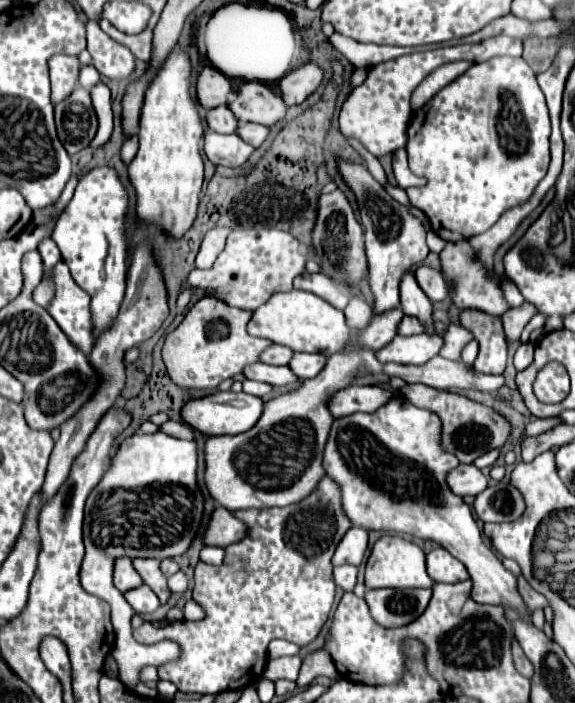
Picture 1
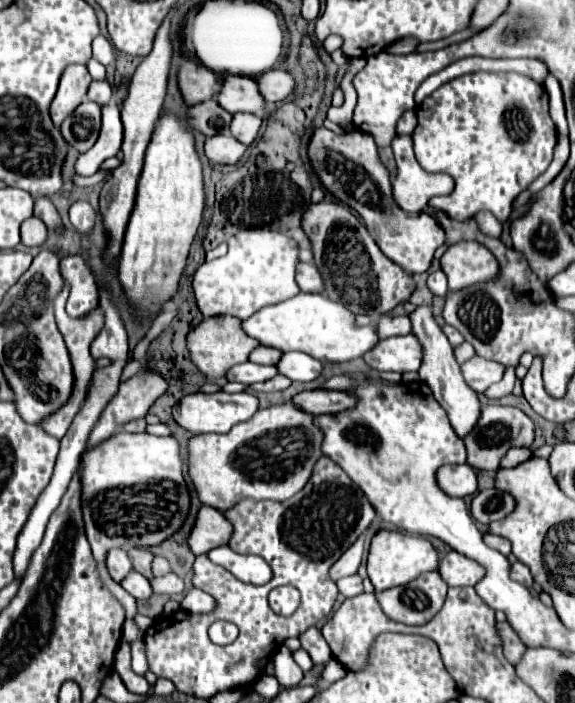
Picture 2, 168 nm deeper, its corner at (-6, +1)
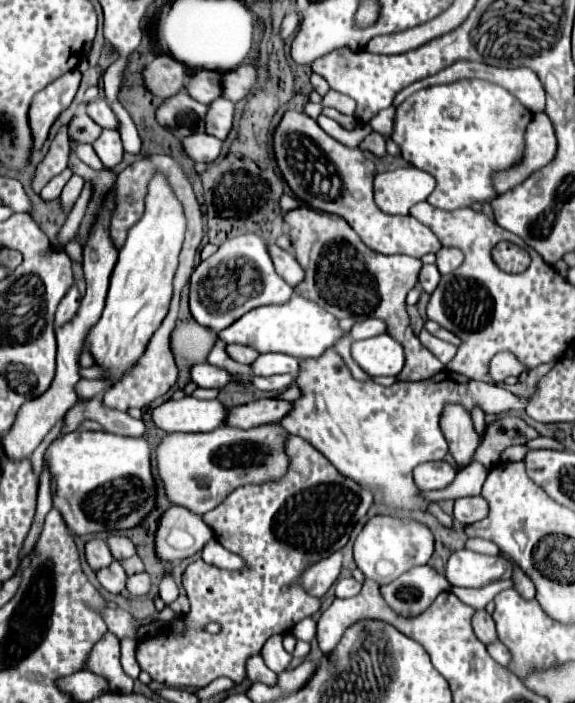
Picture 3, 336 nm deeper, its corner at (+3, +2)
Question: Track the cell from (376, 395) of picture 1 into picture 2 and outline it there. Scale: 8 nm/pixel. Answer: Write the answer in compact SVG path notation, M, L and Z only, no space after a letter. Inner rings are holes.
M310 390L310 392L300 392L292 398L298 408L304 412L310 412L312 416L318 414L334 414L342 412L346 408L352 408L356 404L356 398L350 396L348 392L336 392L336 390Z

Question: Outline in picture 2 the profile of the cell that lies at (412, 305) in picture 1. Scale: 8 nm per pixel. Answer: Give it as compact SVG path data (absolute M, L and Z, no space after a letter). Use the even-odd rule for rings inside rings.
M418 306L410 314L410 320L412 320L412 334L422 344L422 366L418 370L420 380L424 380L432 388L434 398L446 410L448 420L452 424L452 430L458 434L458 438L466 438L470 434L470 428L474 428L474 424L478 422L478 416L480 416L478 394L466 384L466 380L460 372L460 364L456 362L456 358L452 354L452 346L450 346L448 338L444 336L442 328L432 318L432 308Z

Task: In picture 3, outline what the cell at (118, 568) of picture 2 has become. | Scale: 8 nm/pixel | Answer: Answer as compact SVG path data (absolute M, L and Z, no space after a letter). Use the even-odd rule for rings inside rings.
M93 539L85 545L85 557L87 557L87 563L95 571L99 571L103 567L109 567L113 563L113 555L111 555L107 543L101 541L101 539Z

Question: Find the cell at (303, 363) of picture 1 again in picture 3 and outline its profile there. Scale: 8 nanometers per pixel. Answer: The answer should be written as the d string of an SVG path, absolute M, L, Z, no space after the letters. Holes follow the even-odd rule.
M265 353L257 357L257 363L251 365L255 375L279 375L279 373L299 373L299 359L285 353Z

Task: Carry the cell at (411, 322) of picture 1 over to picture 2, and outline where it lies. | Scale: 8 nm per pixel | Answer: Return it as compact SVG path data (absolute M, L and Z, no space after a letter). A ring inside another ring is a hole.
M380 316L378 324L378 338L392 338L392 336L402 336L402 334L410 334L412 326L410 326L410 318L406 316Z

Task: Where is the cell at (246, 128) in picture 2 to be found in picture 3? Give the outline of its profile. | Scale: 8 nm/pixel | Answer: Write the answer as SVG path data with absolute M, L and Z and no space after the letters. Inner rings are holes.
M217 99L217 103L209 105L209 119L207 119L207 133L215 135L217 139L225 141L231 127L233 127L233 115L235 115L235 103L229 99Z

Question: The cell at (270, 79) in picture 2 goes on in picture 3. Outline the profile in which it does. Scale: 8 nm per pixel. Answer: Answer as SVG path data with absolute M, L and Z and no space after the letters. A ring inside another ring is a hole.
M249 63L237 67L237 71L225 73L225 97L233 103L239 103L257 85L257 79L259 79L257 67Z

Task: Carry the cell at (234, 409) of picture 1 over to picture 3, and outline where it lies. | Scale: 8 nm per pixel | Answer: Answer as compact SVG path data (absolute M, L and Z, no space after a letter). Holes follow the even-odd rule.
M169 399L153 409L153 421L167 433L207 433L225 425L229 409L219 399Z

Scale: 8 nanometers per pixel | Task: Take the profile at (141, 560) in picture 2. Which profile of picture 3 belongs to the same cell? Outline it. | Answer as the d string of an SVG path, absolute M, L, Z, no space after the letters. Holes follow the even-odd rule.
M119 535L109 537L107 539L107 545L109 545L109 549L111 549L111 553L113 553L113 557L117 561L119 559L129 559L129 557L133 557L137 553L135 551L135 545L127 537L119 537Z

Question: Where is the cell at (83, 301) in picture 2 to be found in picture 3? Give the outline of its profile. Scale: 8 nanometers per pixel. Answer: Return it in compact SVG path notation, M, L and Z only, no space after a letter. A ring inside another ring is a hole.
M73 283L71 289L65 293L65 297L61 299L59 307L57 307L57 313L55 313L55 325L61 325L61 323L67 323L69 319L73 319L73 315L77 313L77 307L81 303L81 295L77 291L77 285Z

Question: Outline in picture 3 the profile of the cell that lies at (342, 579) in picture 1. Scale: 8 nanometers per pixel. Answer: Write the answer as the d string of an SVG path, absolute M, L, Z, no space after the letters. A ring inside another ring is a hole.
M345 577L345 579L339 579L335 583L335 595L345 599L345 597L353 597L361 591L361 583L357 583L353 577Z

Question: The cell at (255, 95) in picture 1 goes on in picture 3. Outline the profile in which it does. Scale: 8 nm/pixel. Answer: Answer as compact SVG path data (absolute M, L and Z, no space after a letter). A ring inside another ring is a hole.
M195 71L189 77L187 93L199 103L211 105L215 99L223 97L223 73L219 71Z

